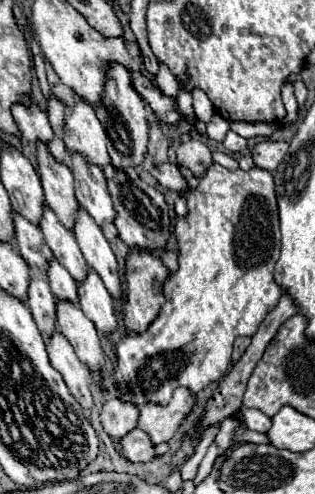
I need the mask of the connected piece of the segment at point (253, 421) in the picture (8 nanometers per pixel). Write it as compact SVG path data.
M242 408L242 412L244 412L246 426L248 426L250 430L254 430L254 432L264 432L264 434L270 430L272 420L270 420L266 414L262 414L260 410L254 410L254 408Z

